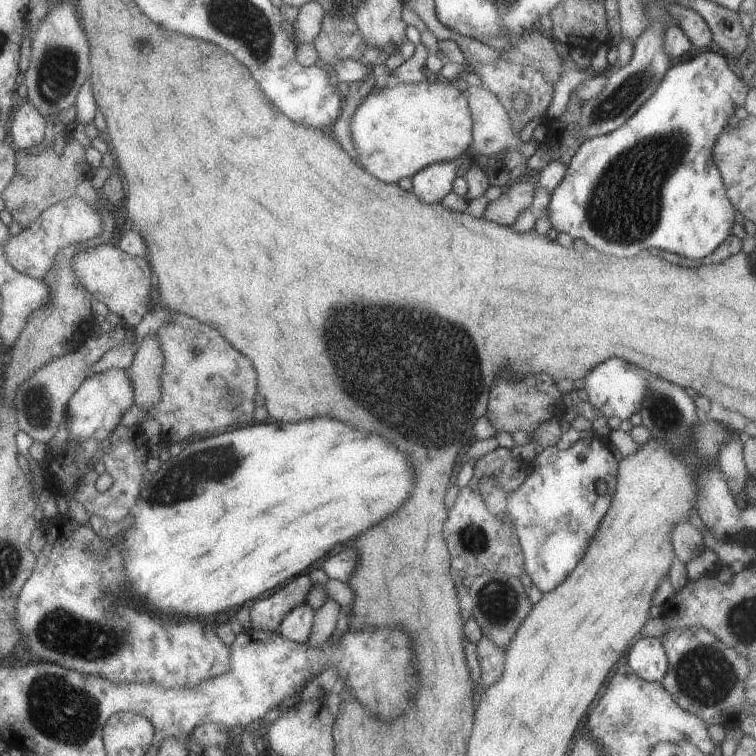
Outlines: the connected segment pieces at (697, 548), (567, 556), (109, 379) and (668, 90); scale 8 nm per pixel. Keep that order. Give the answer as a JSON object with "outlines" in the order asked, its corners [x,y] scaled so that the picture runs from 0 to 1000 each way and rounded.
{"outlines":[[[[898,689],[885,706],[892,735],[905,749],[931,728],[927,704],[909,689]]],[[[787,575],[766,581],[749,594],[739,595],[733,589],[718,591],[705,612],[696,616],[696,634],[681,648],[669,649],[649,631],[632,635],[632,649],[643,673],[663,690],[673,692],[681,702],[693,735],[693,757],[717,786],[729,783],[745,770],[775,731],[815,647],[817,610],[815,593],[803,578]]],[[[143,488],[118,499],[94,526],[90,537],[89,569],[91,578],[106,586],[118,579],[138,583],[160,562],[165,545],[180,534],[177,505],[168,488]]],[[[937,63],[927,67],[926,71],[923,70],[922,74],[906,79],[906,82],[898,82],[885,89],[866,122],[819,169],[799,179],[774,184],[766,190],[761,204],[758,204],[753,217],[749,220],[742,241],[728,254],[728,266],[722,276],[716,280],[724,283],[728,302],[733,302],[737,307],[753,310],[757,317],[772,317],[779,327],[784,327],[787,331],[798,333],[798,336],[811,336],[811,339],[819,339],[819,341],[843,339],[843,333],[864,328],[864,325],[910,343],[925,344],[940,336],[964,312],[967,299],[972,294],[970,290],[972,288],[972,274],[962,262],[958,241],[942,208],[942,196],[946,187],[950,185],[958,169],[963,167],[962,156],[972,151],[974,142],[984,140],[989,120],[988,112],[980,107],[980,102],[975,102],[967,94],[967,89],[968,82],[959,71],[943,69]]]]}

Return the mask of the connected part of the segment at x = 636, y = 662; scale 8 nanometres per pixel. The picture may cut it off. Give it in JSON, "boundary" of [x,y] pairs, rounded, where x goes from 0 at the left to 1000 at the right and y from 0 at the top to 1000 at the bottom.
{"boundary":[[[848,843],[827,862],[832,884],[852,901],[873,901],[882,889],[882,869],[873,843]]]}

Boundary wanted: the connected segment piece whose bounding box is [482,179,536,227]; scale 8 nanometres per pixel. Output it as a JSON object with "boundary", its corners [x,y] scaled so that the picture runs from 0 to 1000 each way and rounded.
{"boundary":[[[676,239],[657,263],[646,267],[638,288],[643,292],[675,300],[687,282],[702,274],[705,250],[709,245],[702,241]]]}

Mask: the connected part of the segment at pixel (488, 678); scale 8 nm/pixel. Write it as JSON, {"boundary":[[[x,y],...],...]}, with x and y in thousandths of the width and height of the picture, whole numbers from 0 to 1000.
{"boundary":[[[638,841],[630,852],[630,866],[635,881],[635,902],[631,907],[638,911],[655,905],[667,885],[667,860]]]}

